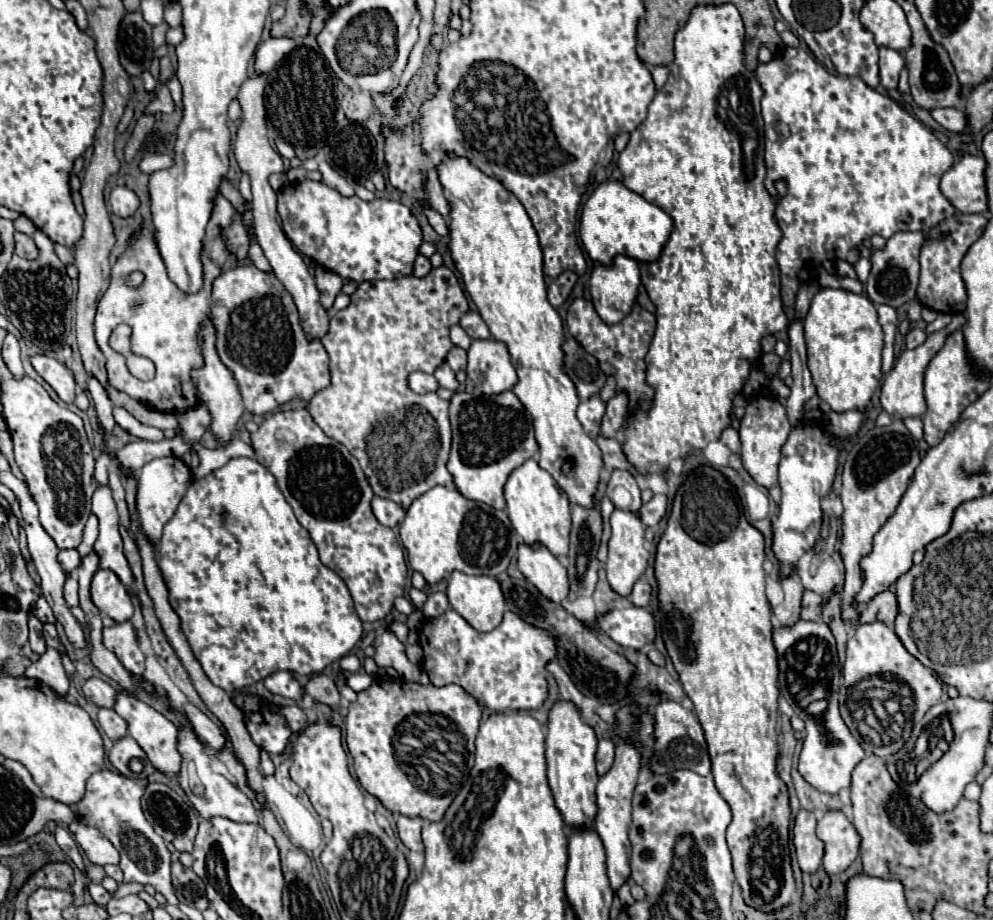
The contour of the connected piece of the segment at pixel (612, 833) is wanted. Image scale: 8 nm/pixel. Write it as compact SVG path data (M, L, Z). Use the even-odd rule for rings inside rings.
M618 742L616 746L616 758L614 766L598 780L596 786L596 830L604 842L606 848L606 866L608 866L608 878L612 892L616 894L620 886L632 882L630 880L630 842L628 842L628 826L632 824L632 792L636 788L636 780L640 774L640 744L626 744Z

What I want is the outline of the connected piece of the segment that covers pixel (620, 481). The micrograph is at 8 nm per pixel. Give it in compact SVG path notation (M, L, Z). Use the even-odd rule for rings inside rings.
M614 470L614 472L610 474L608 484L606 484L608 496L612 494L614 486L624 486L624 488L630 490L630 494L632 494L632 506L630 506L630 512L638 512L640 506L642 506L642 502L640 502L640 488L638 488L638 484L636 484L634 474L630 474L628 470Z

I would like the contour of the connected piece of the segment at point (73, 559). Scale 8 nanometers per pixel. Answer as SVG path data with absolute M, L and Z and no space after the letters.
M60 550L58 560L60 560L64 572L74 572L80 564L80 554L78 554L78 550Z

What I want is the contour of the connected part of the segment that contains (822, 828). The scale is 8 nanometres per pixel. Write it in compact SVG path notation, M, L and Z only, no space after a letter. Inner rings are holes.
M828 810L816 828L818 838L826 844L824 870L828 874L844 872L860 852L860 834L842 810Z

